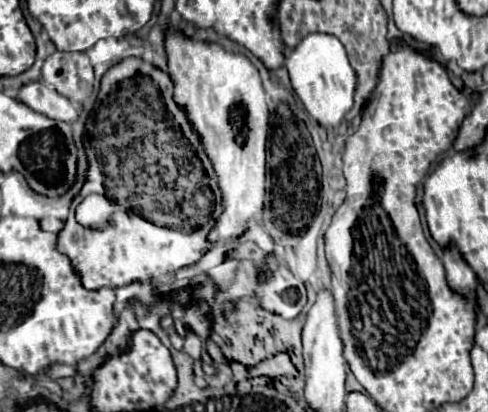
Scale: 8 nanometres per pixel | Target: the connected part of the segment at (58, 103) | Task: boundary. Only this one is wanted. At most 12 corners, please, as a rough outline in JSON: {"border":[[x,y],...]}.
{"border":[[42,81],[22,85],[16,99],[50,119],[78,119],[64,95]]}

